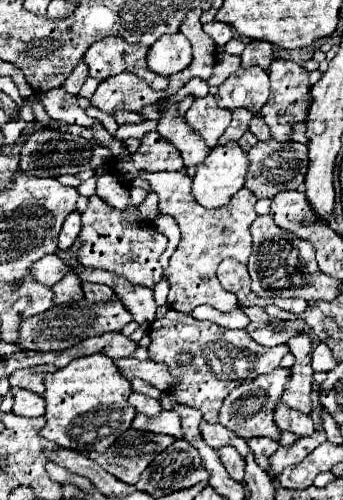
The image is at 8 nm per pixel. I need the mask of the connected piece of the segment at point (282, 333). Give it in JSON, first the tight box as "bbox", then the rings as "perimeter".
{"bbox":[242,307,306,347],"perimeter":[[[242,307],[242,311],[248,315],[250,323],[246,325],[246,333],[264,347],[274,347],[286,343],[296,333],[302,333],[306,329],[306,323],[302,319],[296,321],[280,321],[272,319],[262,307]]]}

